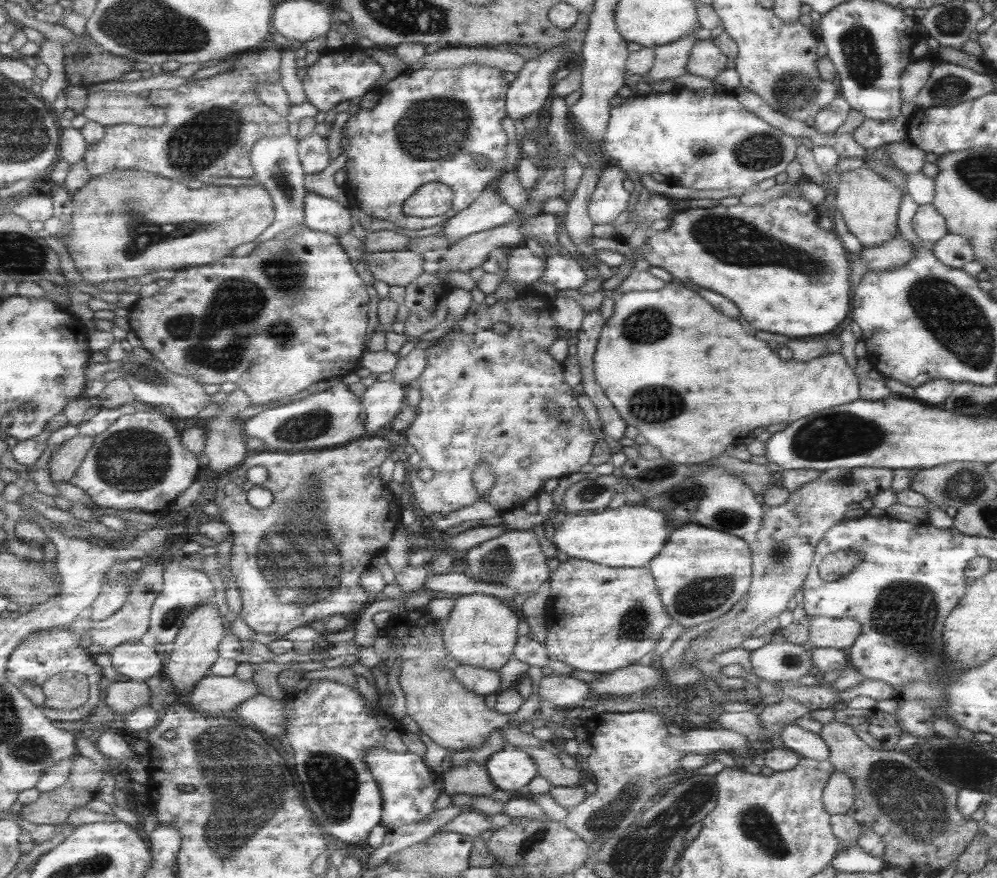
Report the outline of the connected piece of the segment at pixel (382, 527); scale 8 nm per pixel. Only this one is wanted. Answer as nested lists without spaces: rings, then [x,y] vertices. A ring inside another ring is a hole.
[[[365,436],[357,441],[352,441],[347,445],[343,445],[344,448],[334,448],[334,450],[316,450],[316,452],[295,452],[289,453],[284,451],[270,451],[265,450],[257,453],[251,453],[245,460],[245,463],[238,467],[235,471],[218,475],[219,481],[217,482],[216,494],[217,498],[215,502],[219,504],[222,509],[221,517],[225,523],[227,523],[233,531],[234,536],[234,548],[233,548],[233,560],[231,561],[232,573],[236,577],[236,583],[242,591],[242,597],[244,601],[244,610],[241,614],[243,620],[256,632],[260,634],[276,634],[280,639],[284,636],[288,636],[292,630],[300,628],[300,626],[309,625],[314,620],[326,620],[328,617],[336,615],[350,615],[351,613],[357,613],[358,615],[368,606],[374,599],[374,595],[364,590],[362,586],[362,577],[366,571],[370,571],[373,568],[372,562],[374,558],[383,554],[388,550],[389,545],[394,541],[394,536],[399,530],[402,524],[402,514],[406,509],[405,504],[401,504],[399,498],[388,487],[388,484],[384,483],[382,478],[378,477],[377,471],[388,460],[391,451],[394,447],[392,441],[383,438],[382,436]],[[254,466],[265,466],[269,471],[268,479],[262,484],[265,488],[268,488],[273,493],[275,499],[273,503],[264,508],[264,510],[258,510],[254,508],[248,501],[248,490],[252,490],[255,484],[248,480],[248,470],[254,468]],[[230,482],[238,482],[244,491],[235,496],[228,496],[224,493],[224,488],[230,484]]]

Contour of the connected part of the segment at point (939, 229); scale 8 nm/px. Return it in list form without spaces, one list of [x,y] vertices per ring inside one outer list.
[[[931,204],[919,206],[912,219],[913,231],[923,244],[932,246],[947,232],[945,218]]]

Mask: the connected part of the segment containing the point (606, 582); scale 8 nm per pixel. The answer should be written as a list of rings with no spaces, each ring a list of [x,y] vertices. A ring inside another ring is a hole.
[[[570,559],[561,563],[556,571],[552,572],[550,576],[550,602],[548,603],[549,608],[549,621],[548,630],[545,636],[546,644],[544,645],[547,651],[547,656],[550,659],[558,660],[563,664],[568,664],[568,666],[576,670],[584,670],[584,672],[614,672],[619,668],[624,668],[629,665],[634,665],[638,663],[643,656],[652,652],[654,648],[658,645],[660,641],[660,636],[662,632],[670,626],[674,621],[670,618],[668,612],[666,612],[666,607],[662,604],[656,592],[656,586],[652,574],[648,567],[644,568],[610,568],[609,566],[602,566],[602,564],[592,564],[592,562],[586,562],[586,560]]]

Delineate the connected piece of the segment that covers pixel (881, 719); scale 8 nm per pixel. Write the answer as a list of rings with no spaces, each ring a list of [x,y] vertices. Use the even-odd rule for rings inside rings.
[[[844,707],[835,710],[834,721],[847,724],[875,751],[894,750],[903,730],[898,717],[876,707],[870,709],[852,709]]]

